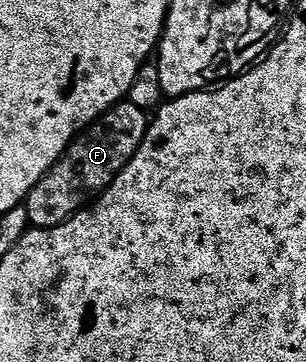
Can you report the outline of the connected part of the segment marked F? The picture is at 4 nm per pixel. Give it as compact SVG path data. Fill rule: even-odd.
M120 102L113 105L99 119L87 125L72 140L71 145L63 151L59 161L43 175L41 182L37 182L37 186L33 186L33 190L25 201L27 223L31 228L52 228L55 224L64 224L69 217L80 211L92 197L102 192L115 179L115 175L130 162L133 154L139 149L139 143L145 138L149 116L146 116L137 105L127 103Z

